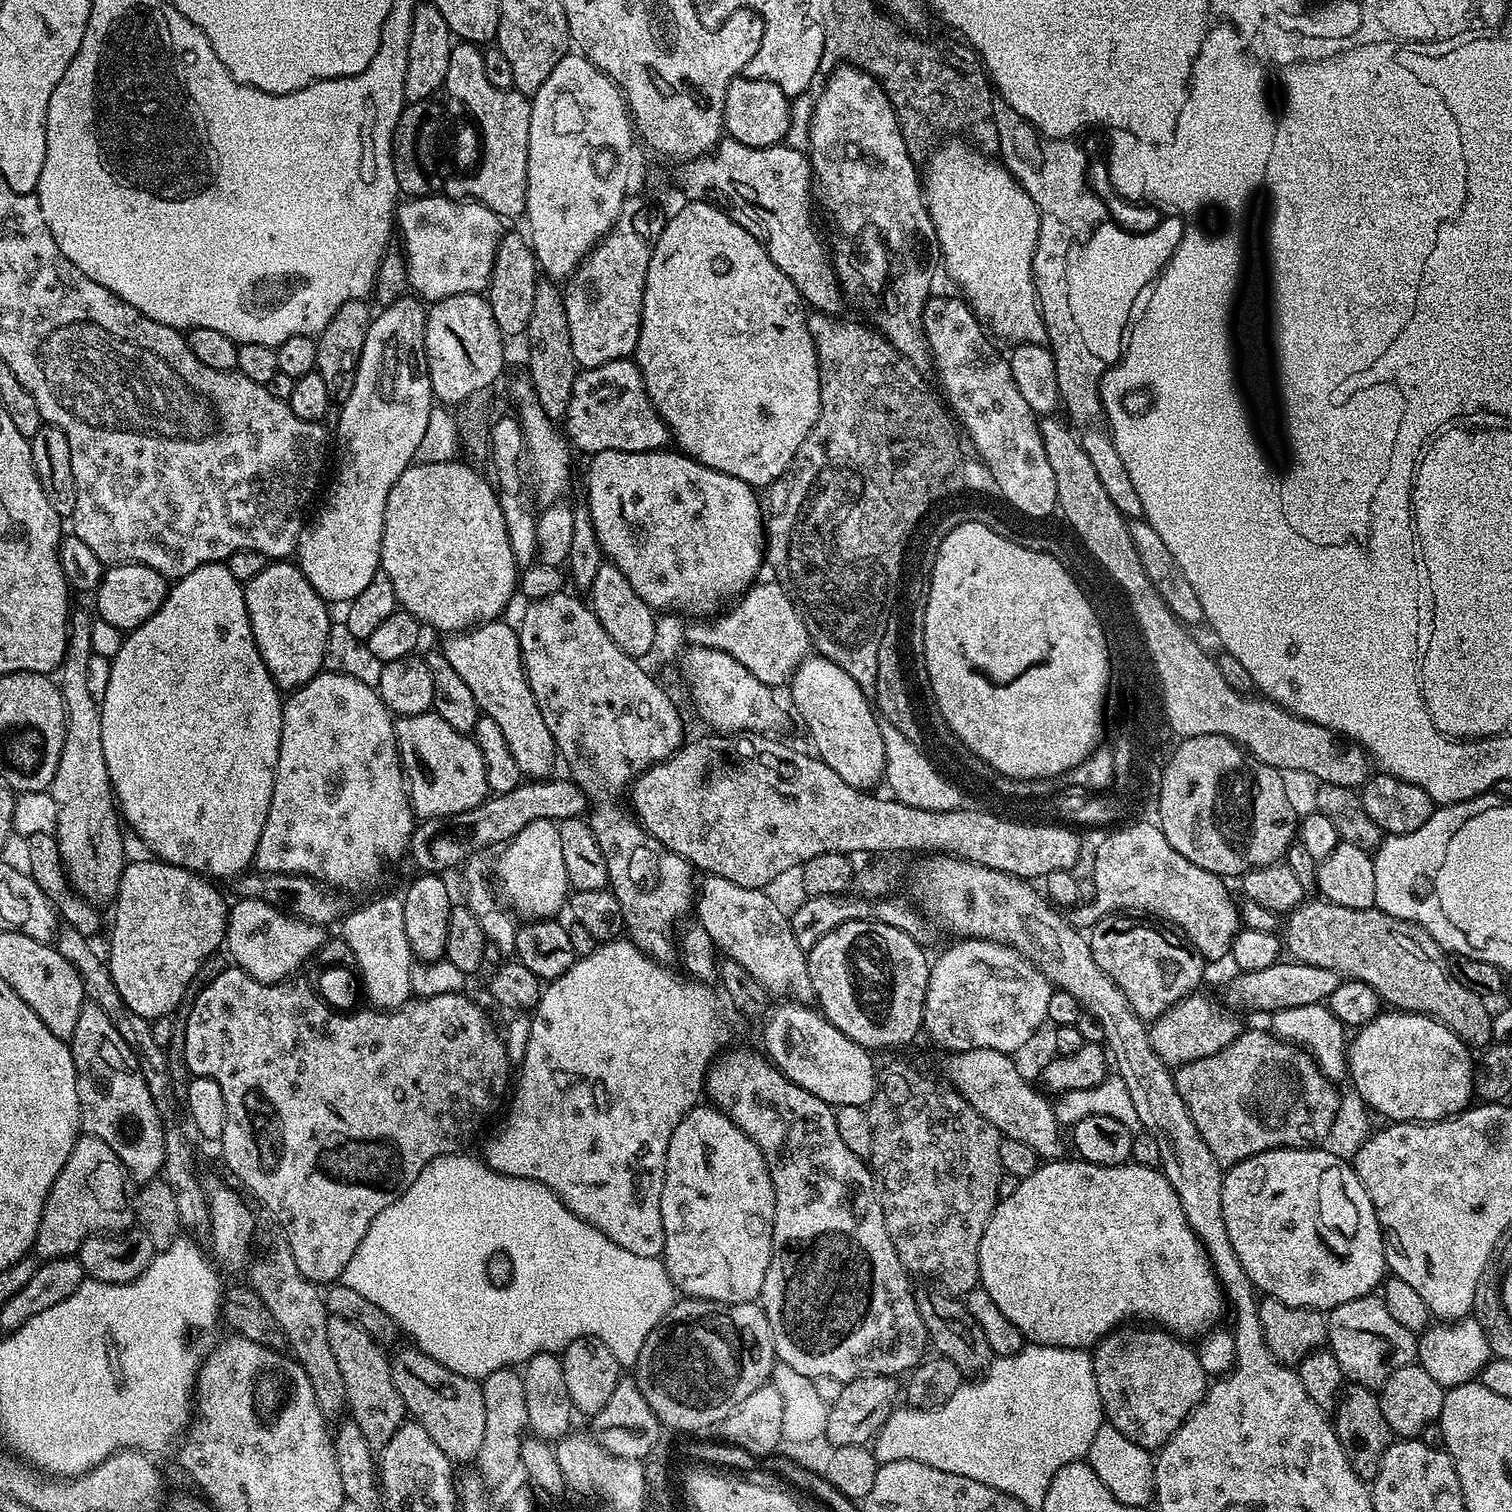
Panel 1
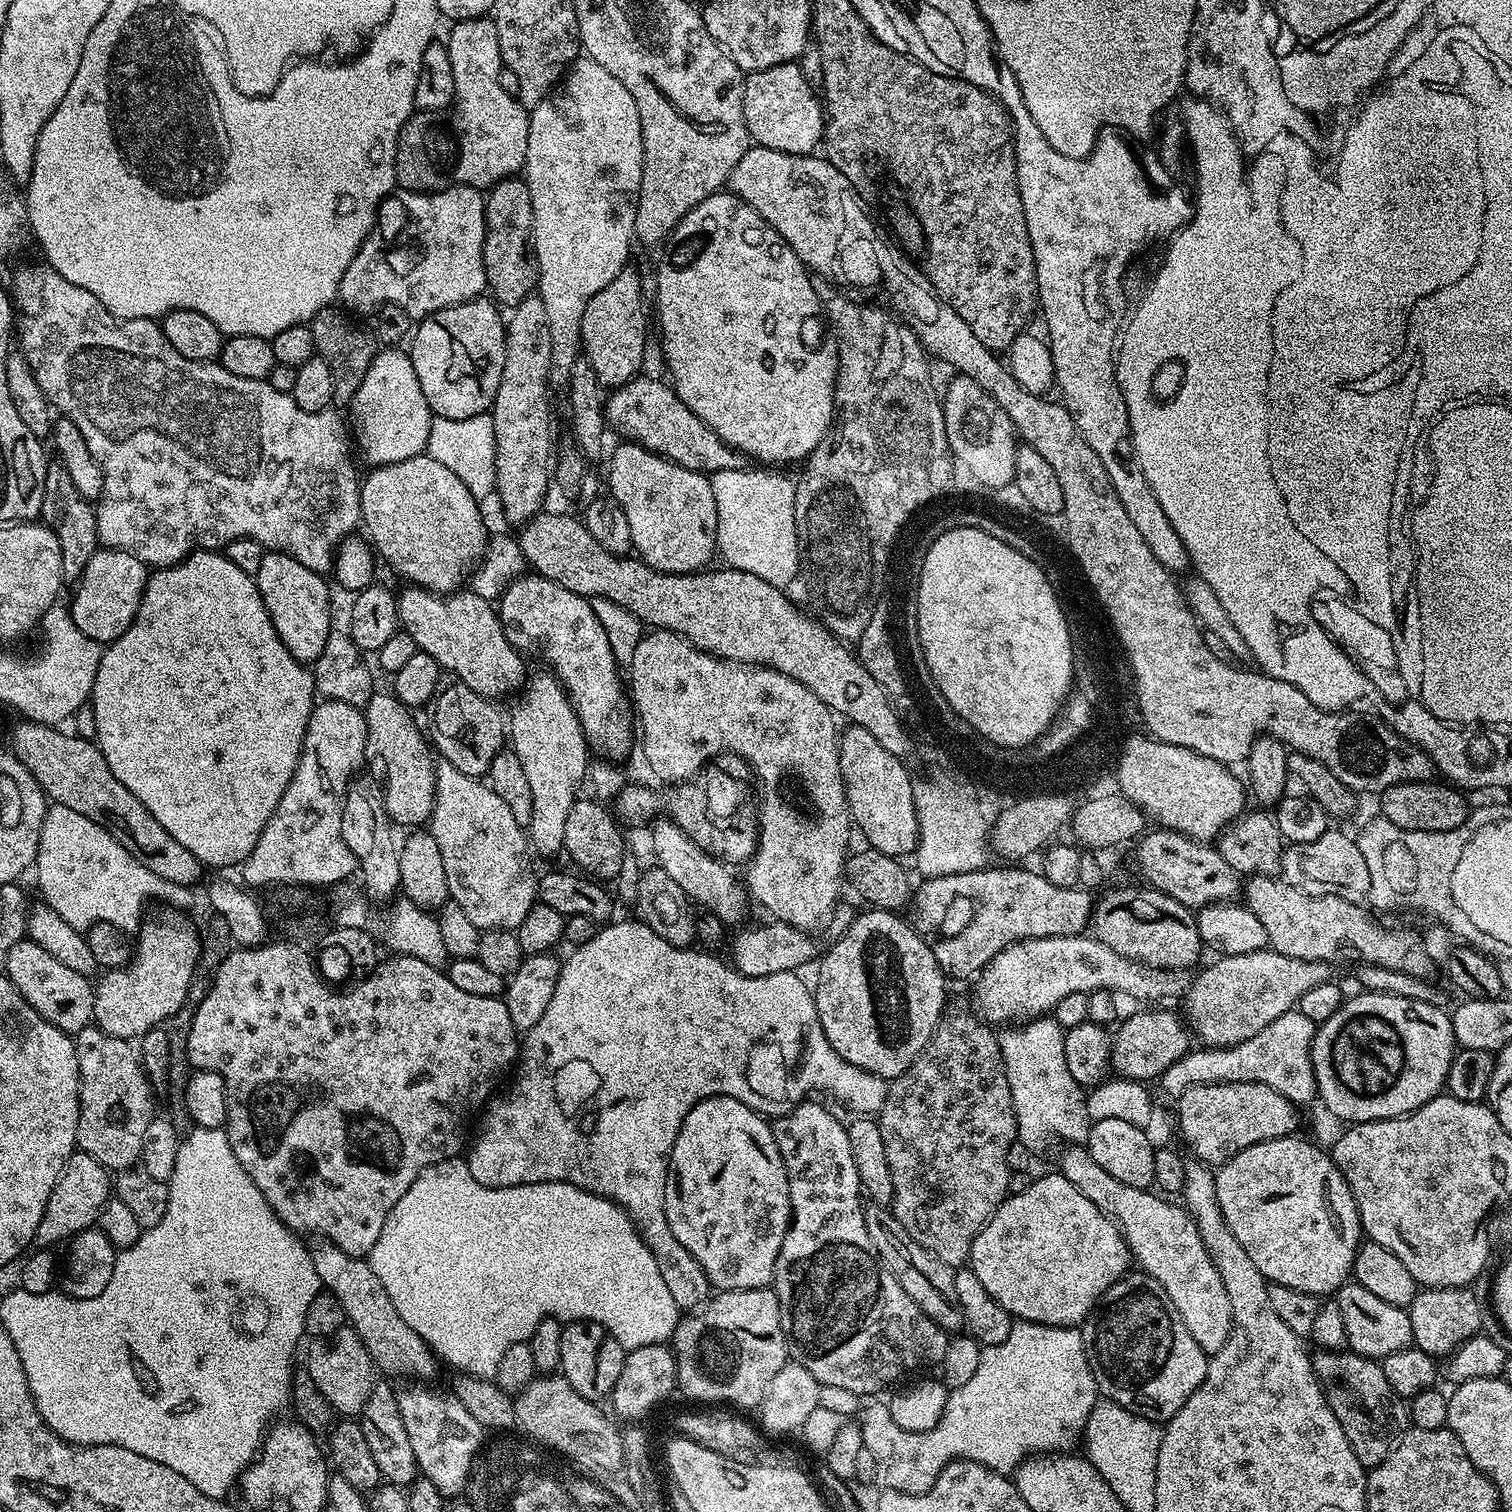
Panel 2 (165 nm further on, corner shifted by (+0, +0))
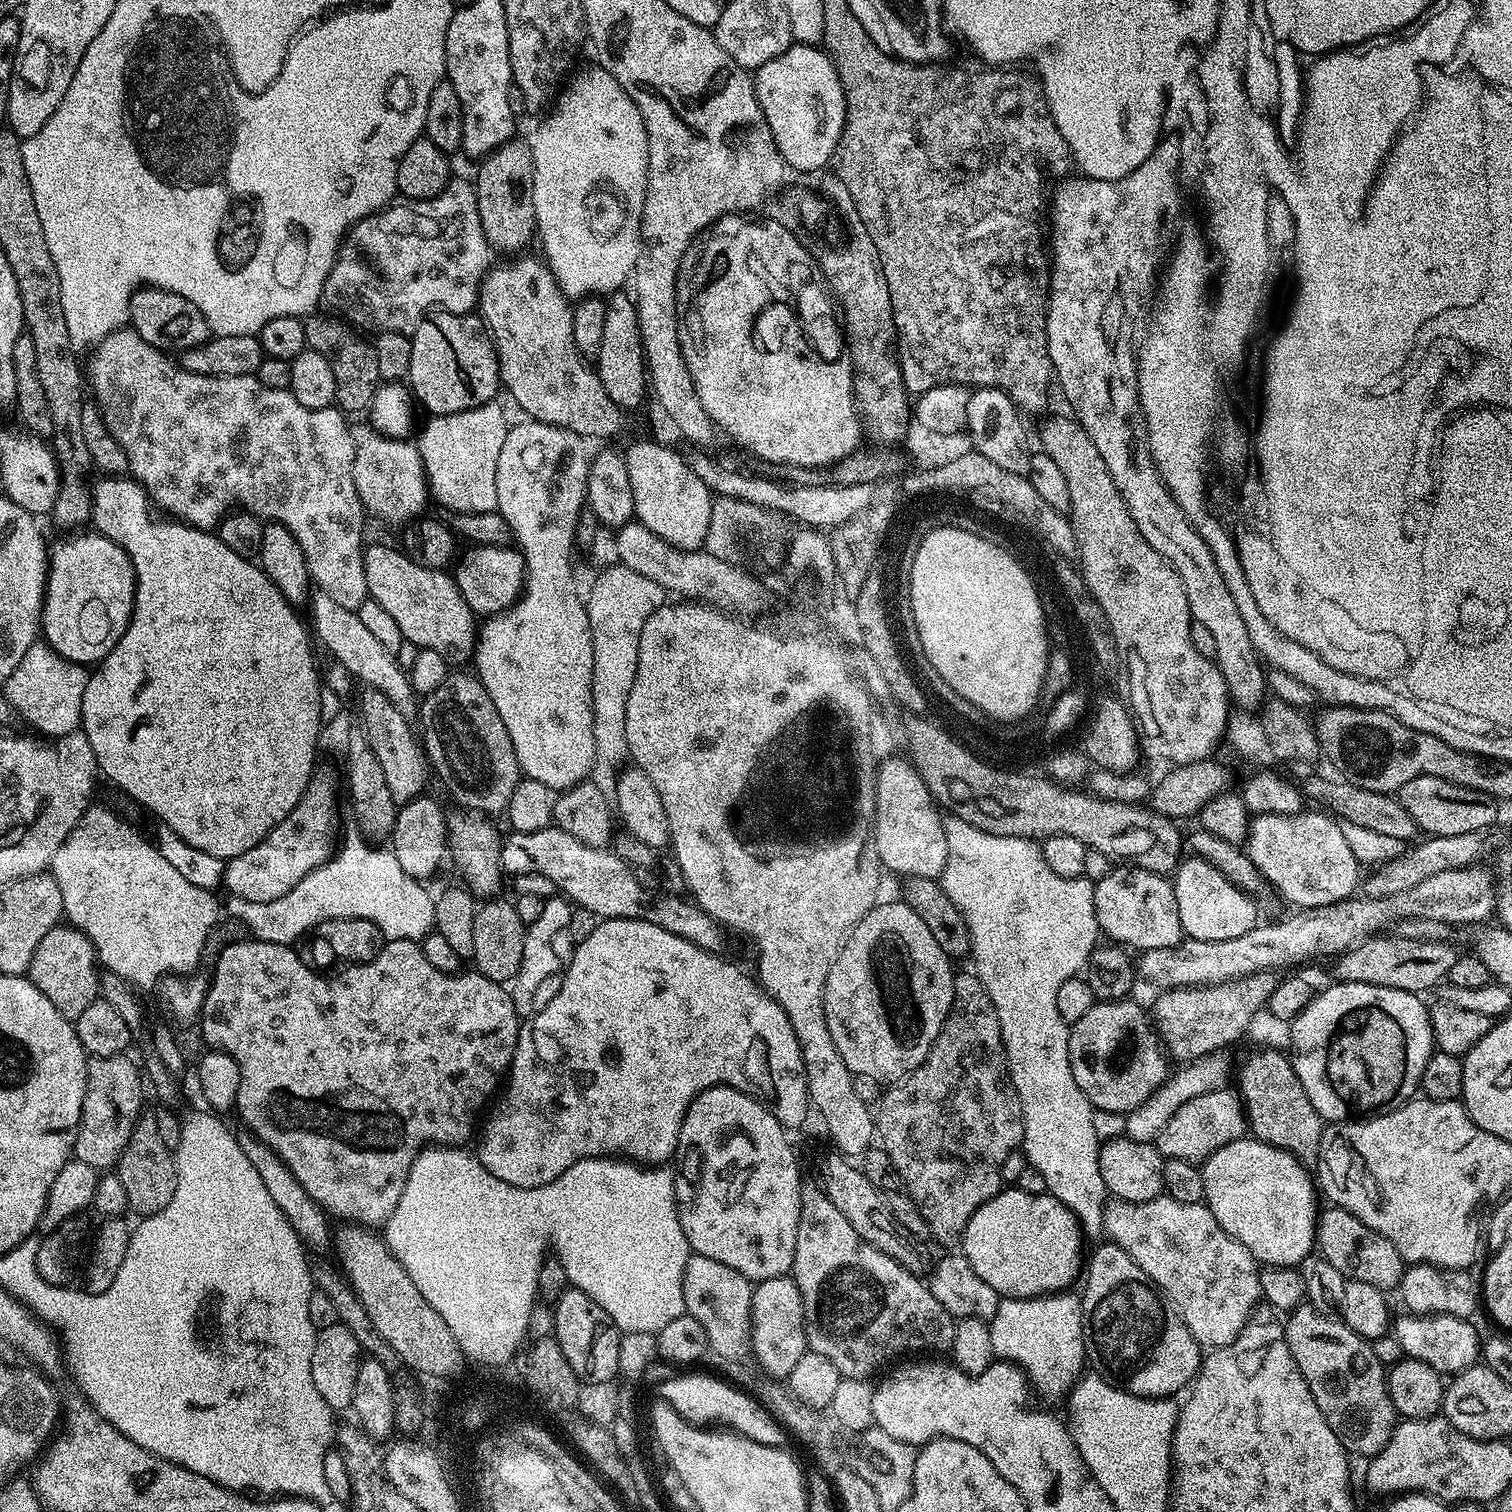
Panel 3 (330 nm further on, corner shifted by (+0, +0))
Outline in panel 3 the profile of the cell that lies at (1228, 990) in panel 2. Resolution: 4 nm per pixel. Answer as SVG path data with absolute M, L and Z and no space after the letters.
M1377 934L1357 944L1335 961L1335 979L1346 984L1362 982L1370 986L1425 994L1447 977L1457 955L1457 949L1452 949L1444 940L1411 940L1395 934Z

